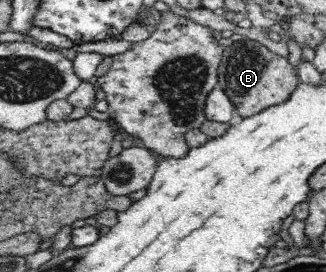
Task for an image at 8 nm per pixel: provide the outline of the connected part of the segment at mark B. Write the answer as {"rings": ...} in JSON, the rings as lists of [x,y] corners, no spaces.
{"rings":[[[242,38],[233,41],[221,56],[217,87],[231,99],[233,108],[244,119],[270,106],[284,103],[298,85],[298,75],[283,56],[273,53],[258,41]]]}

